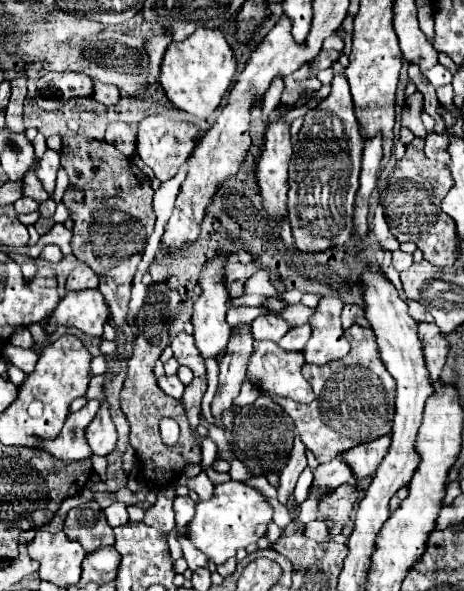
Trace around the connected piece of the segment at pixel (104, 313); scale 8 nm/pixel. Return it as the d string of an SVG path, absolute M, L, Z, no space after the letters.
M98 289L68 291L50 315L46 331L54 333L56 325L72 325L86 335L100 337L108 315L110 307Z

